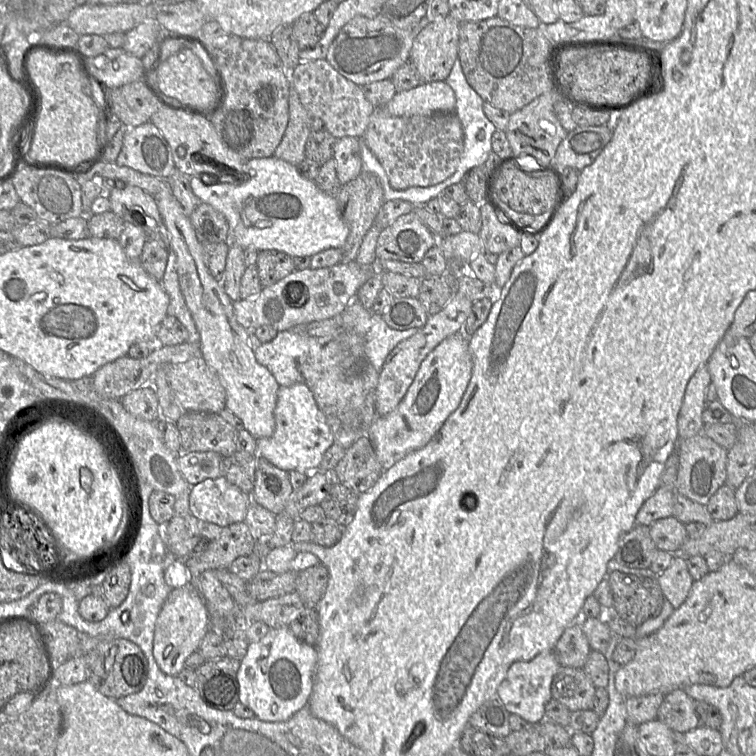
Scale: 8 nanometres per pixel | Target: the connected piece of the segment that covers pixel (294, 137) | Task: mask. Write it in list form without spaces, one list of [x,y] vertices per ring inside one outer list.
[[[290,87],[288,97],[289,120],[274,157],[298,166],[305,156],[305,144],[311,132],[313,118],[300,102],[297,92]]]

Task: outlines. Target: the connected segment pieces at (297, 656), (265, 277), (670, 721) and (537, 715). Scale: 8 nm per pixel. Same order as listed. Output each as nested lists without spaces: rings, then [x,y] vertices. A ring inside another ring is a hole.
[[[288,627],[270,628],[260,641],[249,643],[246,654],[240,660],[240,666],[237,671],[239,701],[250,708],[256,718],[264,722],[288,720],[309,702],[314,685],[317,658],[315,646],[297,640]]]
[[[260,251],[256,266],[262,288],[277,283],[294,271],[293,257],[279,251]]]
[[[683,689],[667,693],[657,711],[657,719],[675,734],[684,734],[700,725],[694,700]]]
[[[544,651],[529,661],[514,662],[498,686],[497,698],[510,714],[539,725],[545,720],[545,706],[552,699],[552,681],[560,667],[553,651]]]

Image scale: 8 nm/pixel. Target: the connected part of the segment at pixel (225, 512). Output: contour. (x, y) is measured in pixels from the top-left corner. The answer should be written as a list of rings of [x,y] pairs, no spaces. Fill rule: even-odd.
[[[220,476],[190,487],[188,512],[199,521],[210,522],[223,528],[243,522],[251,503],[249,494],[245,494],[224,476]]]

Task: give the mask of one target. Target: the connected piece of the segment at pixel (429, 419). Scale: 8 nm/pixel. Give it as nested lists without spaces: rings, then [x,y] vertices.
[[[457,333],[442,341],[422,361],[414,381],[397,408],[386,416],[377,417],[368,428],[367,436],[384,471],[429,443],[460,405],[473,370],[469,338]]]

